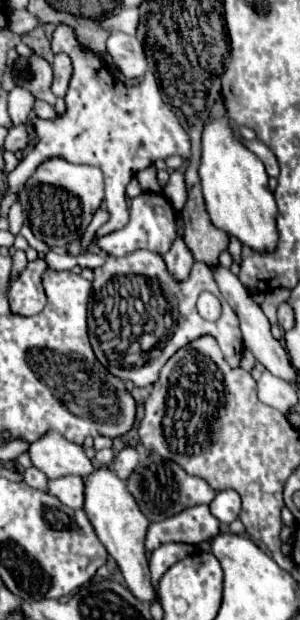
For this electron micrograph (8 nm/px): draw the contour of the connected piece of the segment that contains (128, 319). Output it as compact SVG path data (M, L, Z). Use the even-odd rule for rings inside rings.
M140 249L134 253L128 253L124 257L106 257L106 263L98 269L94 269L94 281L92 281L92 295L88 301L88 335L90 345L98 357L98 361L118 379L132 381L136 387L148 387L158 379L160 369L164 363L184 345L192 343L194 339L200 339L202 335L212 335L230 367L240 365L242 357L242 333L240 333L240 321L234 309L220 297L220 291L216 287L216 281L212 277L212 271L208 265L202 265L200 261L194 263L188 279L176 281L172 273L168 271L162 255ZM202 291L214 293L222 303L222 315L218 321L206 321L196 311L196 299Z

